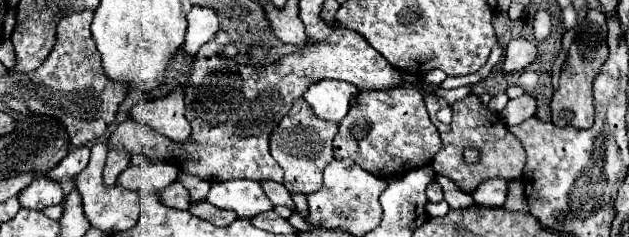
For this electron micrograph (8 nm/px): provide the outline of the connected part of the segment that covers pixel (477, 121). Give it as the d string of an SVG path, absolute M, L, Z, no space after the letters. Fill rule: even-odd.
M420 88L420 92L424 94L430 120L434 122L434 126L438 128L438 132L442 136L442 150L432 160L432 168L438 176L448 176L452 182L456 182L456 186L460 190L464 190L468 194L486 178L502 176L502 178L512 180L512 178L522 176L522 170L526 164L526 154L524 154L520 140L512 132L508 132L508 126L504 122L500 122L498 114L492 114L488 110L488 106L482 104L480 96L468 94L464 100L454 102L452 104L452 122L442 124L442 122L438 122L436 112L446 106L446 100L442 96L436 96L432 90L426 90L426 88ZM466 148L478 148L482 152L482 160L476 164L466 164L462 160L462 154Z

